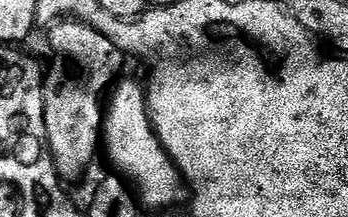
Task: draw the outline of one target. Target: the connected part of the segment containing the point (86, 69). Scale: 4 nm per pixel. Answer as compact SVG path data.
M64 18L50 25L48 32L51 33L47 40L55 57L43 78L45 134L59 179L70 182L86 174L87 167L95 160L95 151L100 151L105 93L116 83L125 56L109 42L109 38L105 38L103 31L80 20Z

